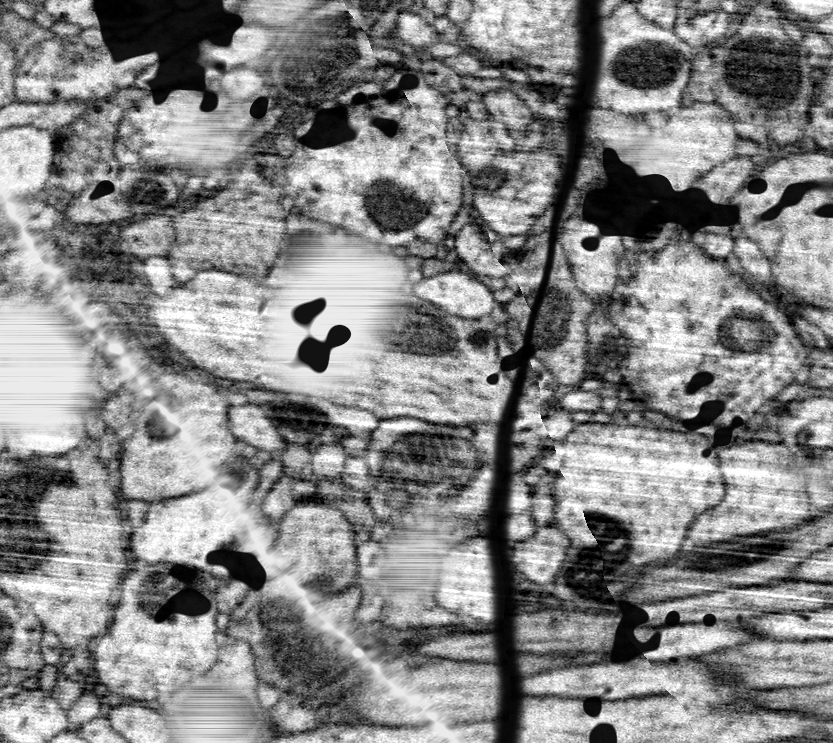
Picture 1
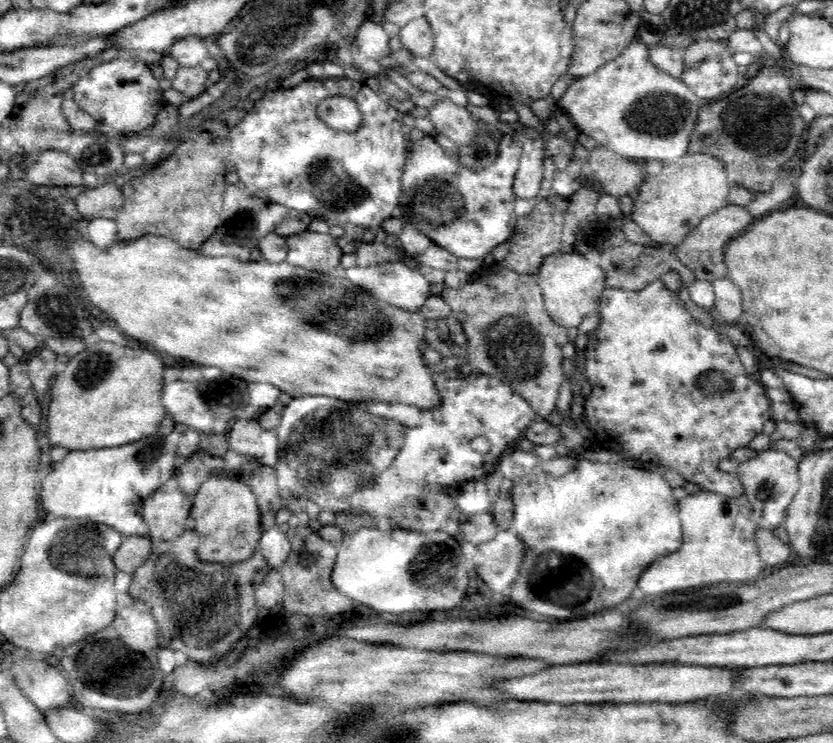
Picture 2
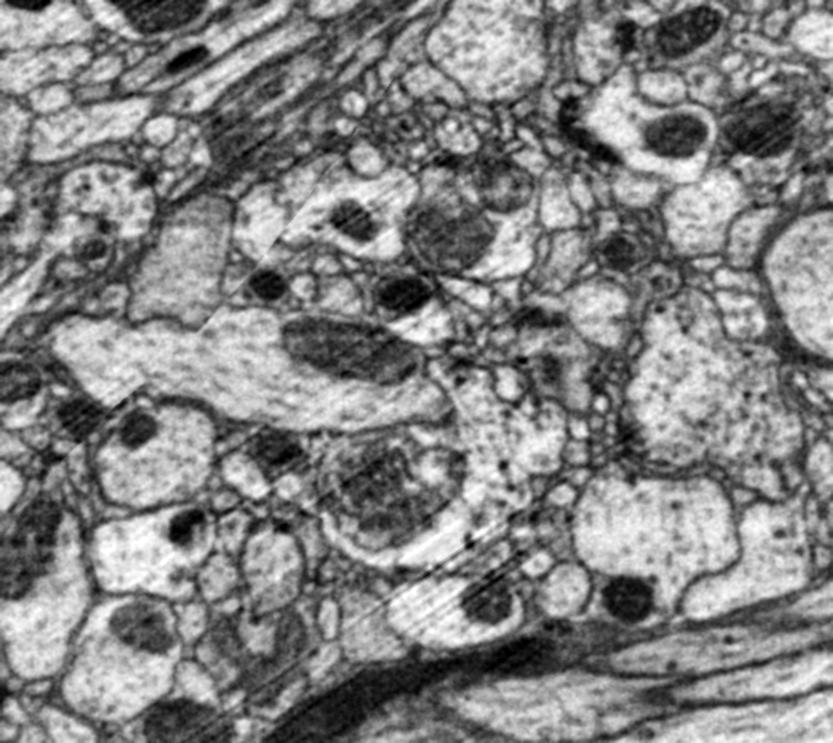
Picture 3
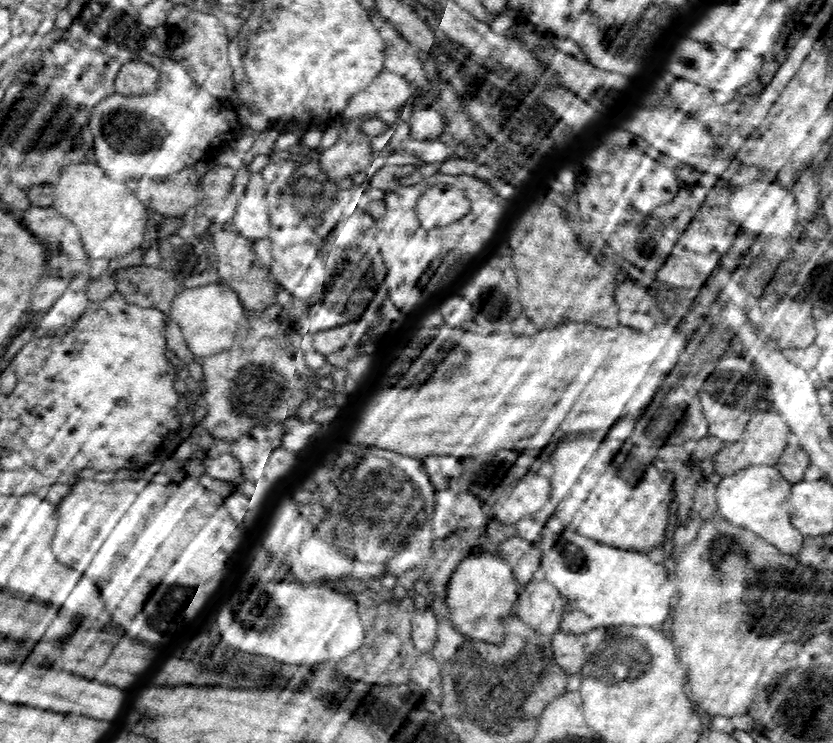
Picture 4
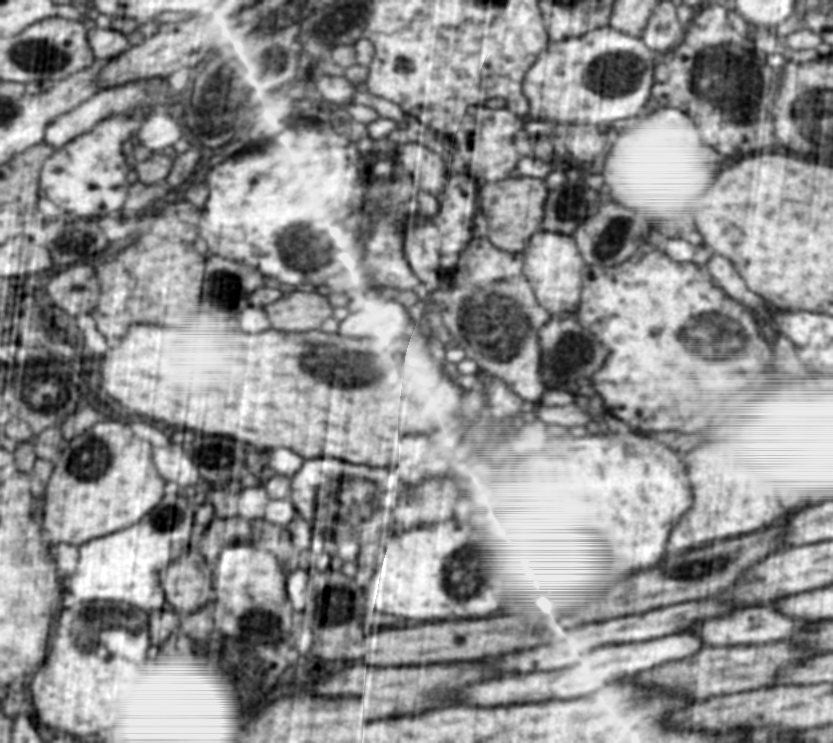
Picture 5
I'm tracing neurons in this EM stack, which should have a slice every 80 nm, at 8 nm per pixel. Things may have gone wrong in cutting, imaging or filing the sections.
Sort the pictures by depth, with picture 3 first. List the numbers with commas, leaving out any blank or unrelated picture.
3, 4, 2, 1, 5

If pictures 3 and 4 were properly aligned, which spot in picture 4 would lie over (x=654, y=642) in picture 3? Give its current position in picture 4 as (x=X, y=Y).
(x=143, y=652)

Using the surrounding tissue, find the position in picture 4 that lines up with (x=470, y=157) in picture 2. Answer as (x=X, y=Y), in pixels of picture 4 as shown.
(x=319, y=198)

